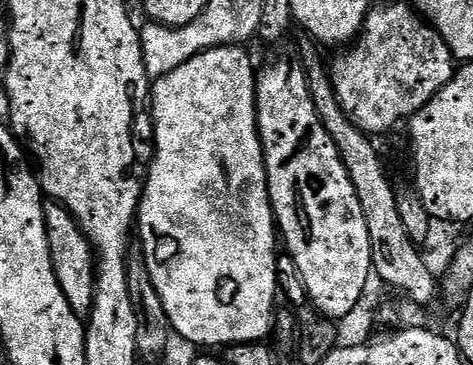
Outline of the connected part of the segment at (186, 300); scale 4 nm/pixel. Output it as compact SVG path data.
M241 44L222 45L218 49L209 49L200 55L196 55L192 59L188 59L188 63L184 63L180 67L176 67L176 71L168 71L168 75L157 78L153 82L148 98L148 105L154 108L154 162L150 165L150 174L144 177L144 188L142 190L142 199L138 206L138 215L136 218L137 232L142 232L142 242L140 248L142 254L146 257L146 266L148 273L152 275L152 283L156 283L156 291L160 295L160 299L164 303L164 311L170 320L171 330L175 334L178 333L186 341L191 341L194 345L222 345L221 347L229 347L232 345L252 345L262 343L267 340L266 337L271 336L272 326L276 321L276 313L274 309L274 296L278 293L278 249L274 246L274 237L276 241L276 218L274 216L274 208L270 205L270 188L266 182L266 160L262 154L262 144L258 138L258 116L256 115L256 103L254 102L254 87L256 84L256 65L250 62L250 57L245 53Z

